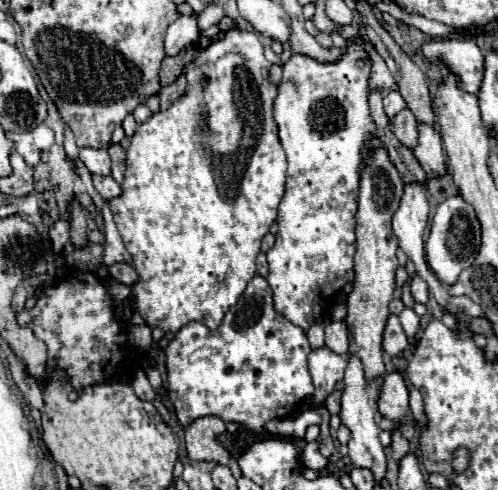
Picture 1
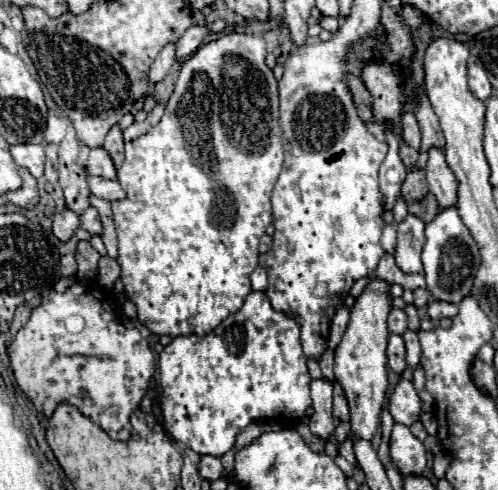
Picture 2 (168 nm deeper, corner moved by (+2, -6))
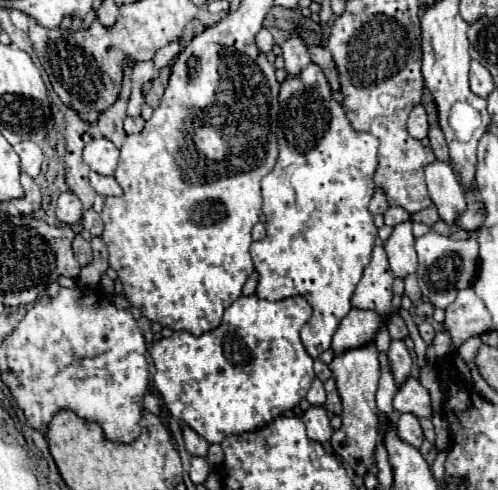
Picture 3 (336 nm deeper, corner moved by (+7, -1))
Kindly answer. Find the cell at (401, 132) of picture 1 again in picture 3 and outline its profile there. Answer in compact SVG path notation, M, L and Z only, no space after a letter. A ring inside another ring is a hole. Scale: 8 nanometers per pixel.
M417 105L411 115L409 115L409 121L407 121L407 131L411 137L415 139L423 139L427 137L427 129L429 129L429 123L427 123L427 113L423 109L423 105Z

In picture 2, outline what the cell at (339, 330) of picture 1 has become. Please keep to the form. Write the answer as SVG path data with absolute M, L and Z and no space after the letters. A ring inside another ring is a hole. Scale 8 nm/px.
M326 348L326 352L320 356L320 368L322 368L322 374L330 380L334 380L332 366L334 366L334 352L330 348Z

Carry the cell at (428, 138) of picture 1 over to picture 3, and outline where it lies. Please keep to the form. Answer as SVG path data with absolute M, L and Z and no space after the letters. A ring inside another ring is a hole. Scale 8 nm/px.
M435 161L425 167L425 177L427 177L429 197L437 205L439 217L447 225L455 223L461 217L461 213L467 209L467 203L453 169L443 161Z

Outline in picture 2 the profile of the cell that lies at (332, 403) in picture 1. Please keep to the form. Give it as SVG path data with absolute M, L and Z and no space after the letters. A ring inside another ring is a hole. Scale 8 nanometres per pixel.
M336 382L334 384L334 418L348 422L350 420L350 410L348 410L348 400L344 396L342 386Z

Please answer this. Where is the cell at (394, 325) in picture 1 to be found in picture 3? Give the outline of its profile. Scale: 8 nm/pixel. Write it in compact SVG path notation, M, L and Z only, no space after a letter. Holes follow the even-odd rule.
M391 341L391 349L389 349L387 355L389 355L389 361L391 361L391 369L393 369L395 381L401 387L405 383L405 379L411 375L411 369L413 369L411 353L405 347L403 341Z

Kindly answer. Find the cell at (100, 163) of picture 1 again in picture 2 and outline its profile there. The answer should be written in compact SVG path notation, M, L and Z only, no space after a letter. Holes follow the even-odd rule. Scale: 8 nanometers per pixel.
M92 148L88 156L86 170L90 176L102 176L102 178L116 178L116 168L104 148Z

